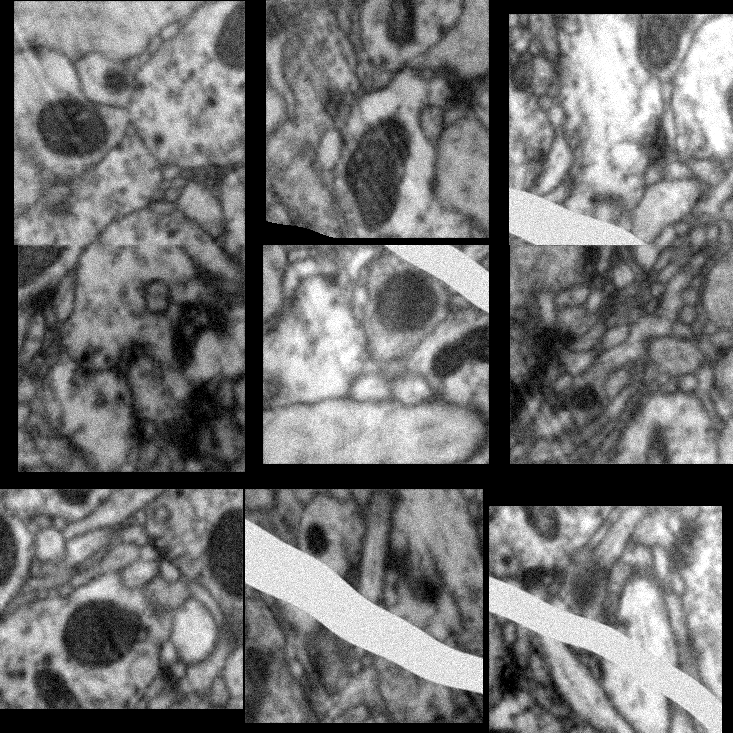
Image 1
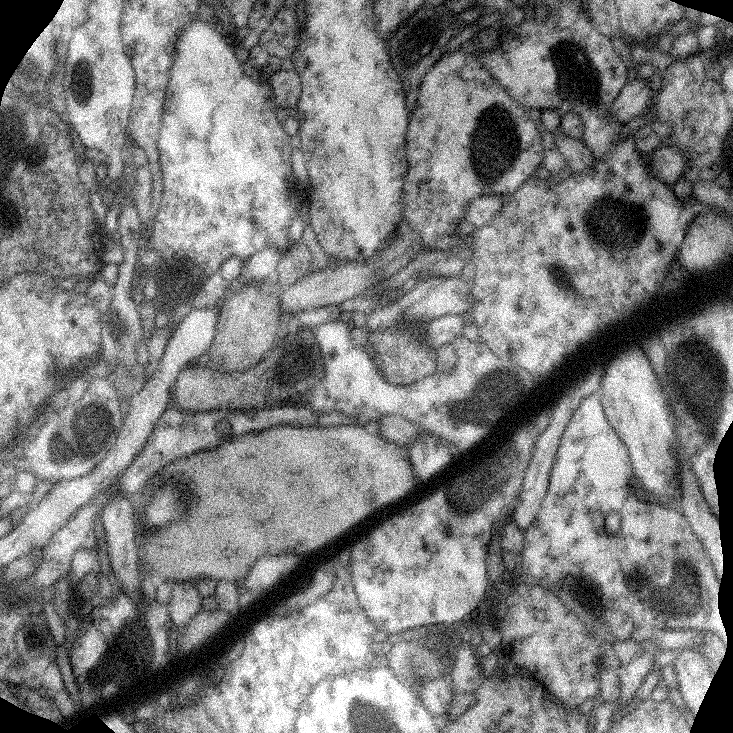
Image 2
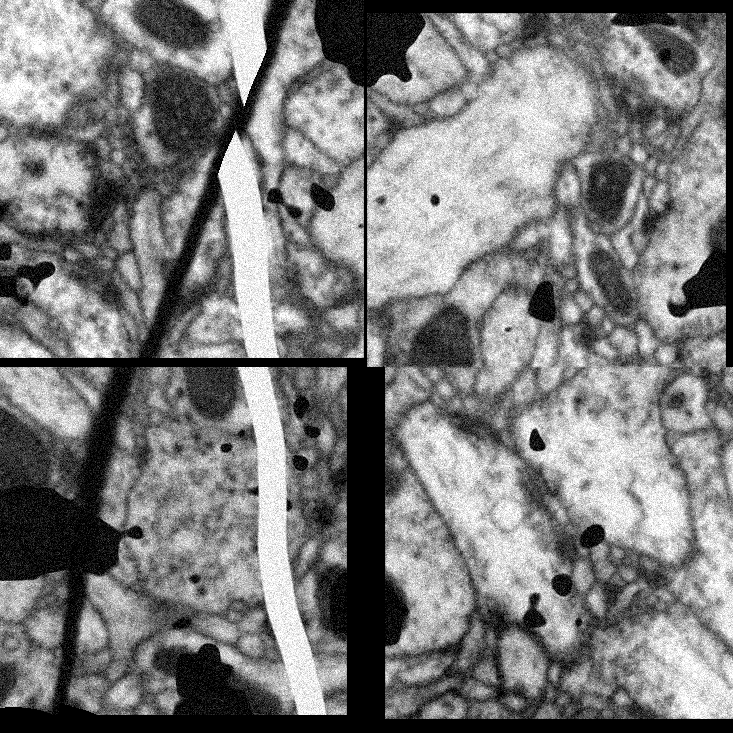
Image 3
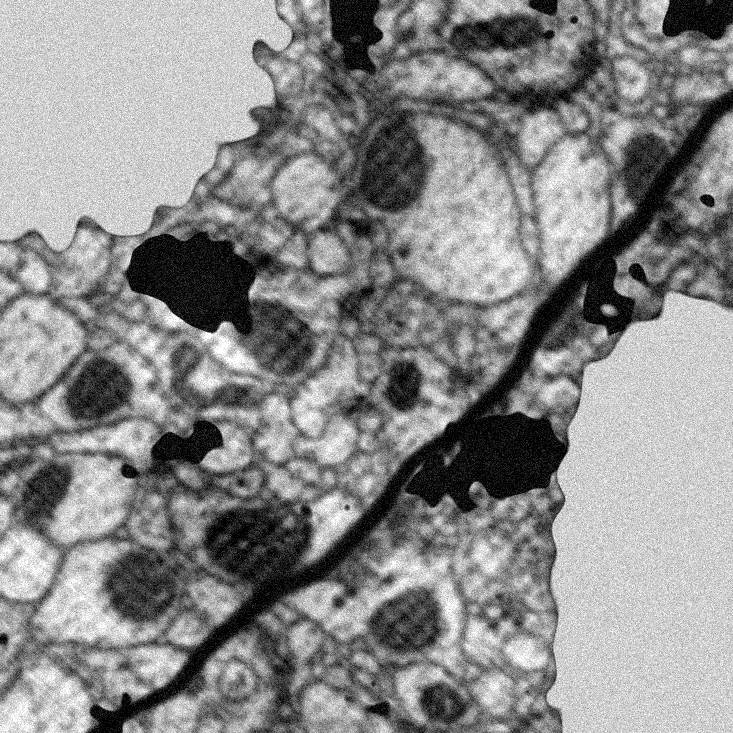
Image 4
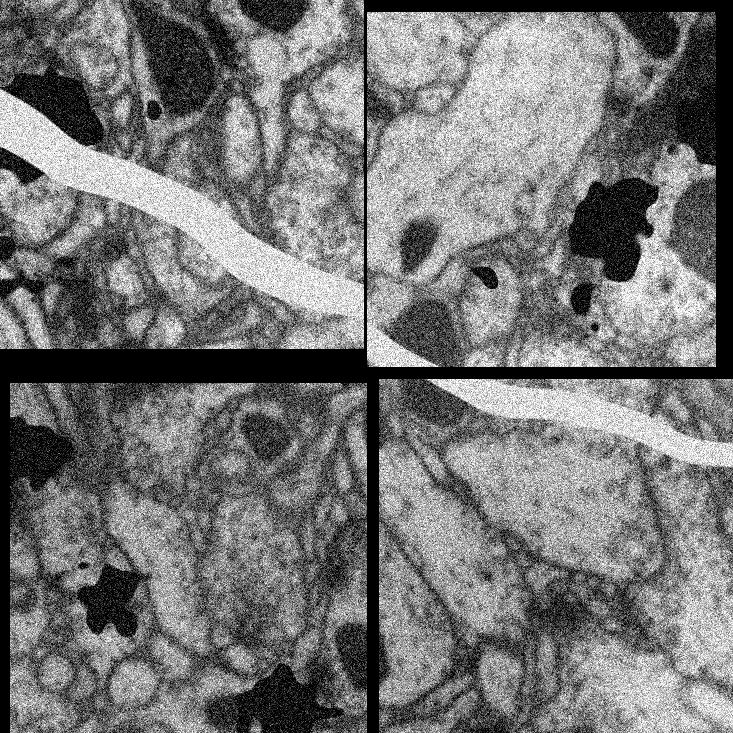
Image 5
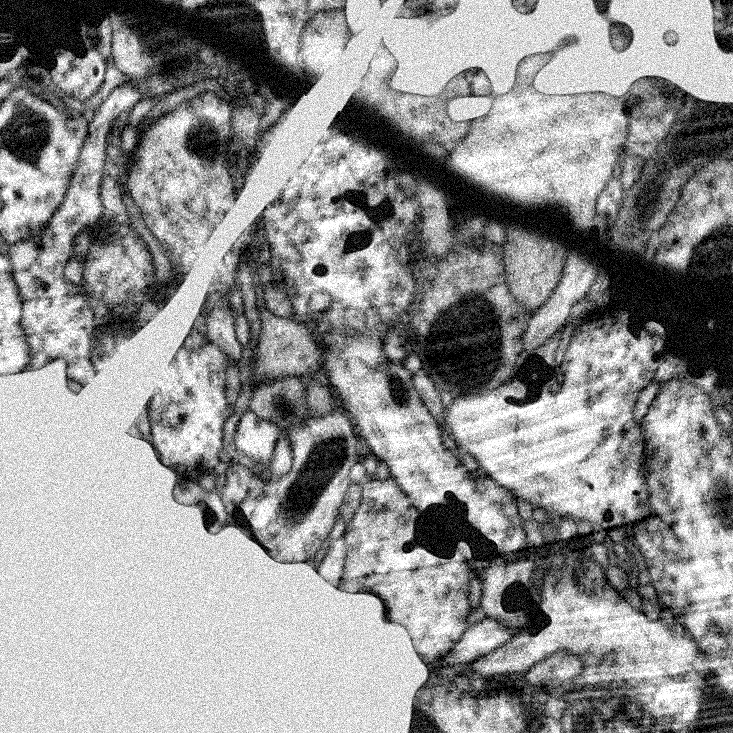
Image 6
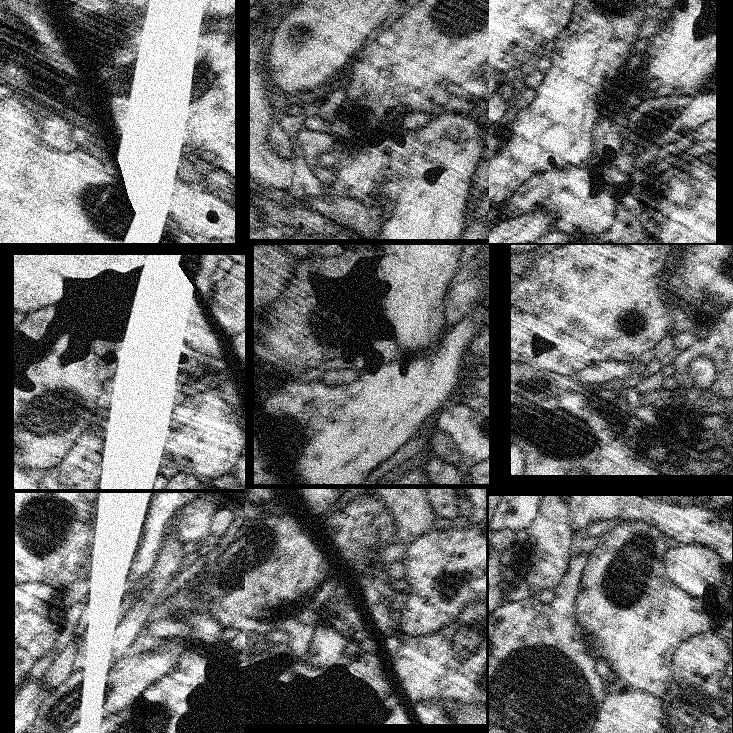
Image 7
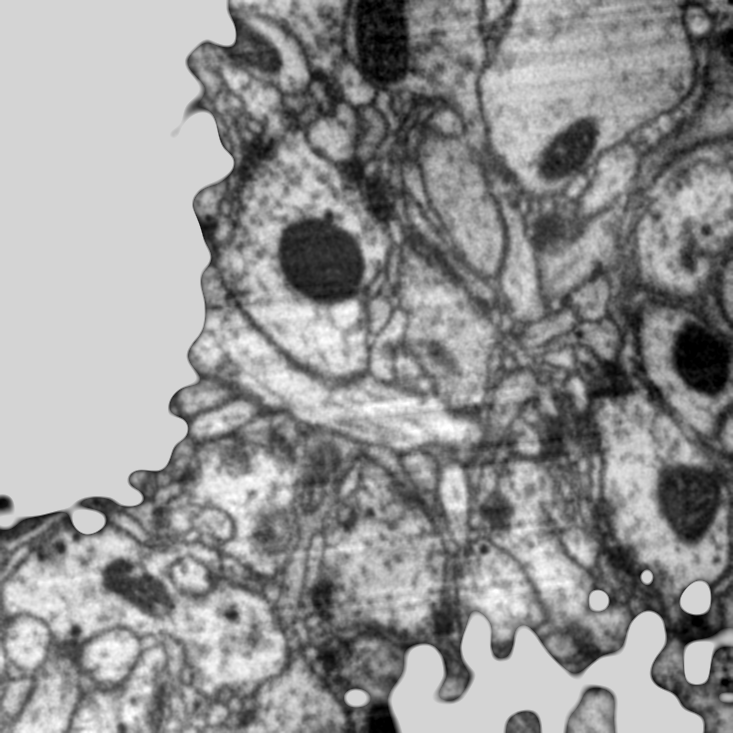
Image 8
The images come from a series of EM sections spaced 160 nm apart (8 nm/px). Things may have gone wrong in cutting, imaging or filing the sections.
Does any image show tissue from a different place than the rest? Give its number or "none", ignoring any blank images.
4

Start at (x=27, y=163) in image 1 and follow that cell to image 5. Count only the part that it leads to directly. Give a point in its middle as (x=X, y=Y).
(x=394, y=27)

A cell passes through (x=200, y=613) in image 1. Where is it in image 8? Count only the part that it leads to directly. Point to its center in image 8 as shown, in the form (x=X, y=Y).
(x=109, y=659)

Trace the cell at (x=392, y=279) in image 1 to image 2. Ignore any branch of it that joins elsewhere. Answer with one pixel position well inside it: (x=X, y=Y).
(x=403, y=354)

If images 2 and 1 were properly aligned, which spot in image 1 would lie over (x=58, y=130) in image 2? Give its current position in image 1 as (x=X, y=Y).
(x=273, y=636)

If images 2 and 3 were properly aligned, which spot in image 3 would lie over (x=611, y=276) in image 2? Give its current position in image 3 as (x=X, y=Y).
(x=168, y=552)

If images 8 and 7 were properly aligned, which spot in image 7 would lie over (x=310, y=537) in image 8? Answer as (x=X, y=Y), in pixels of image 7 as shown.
(x=567, y=381)

